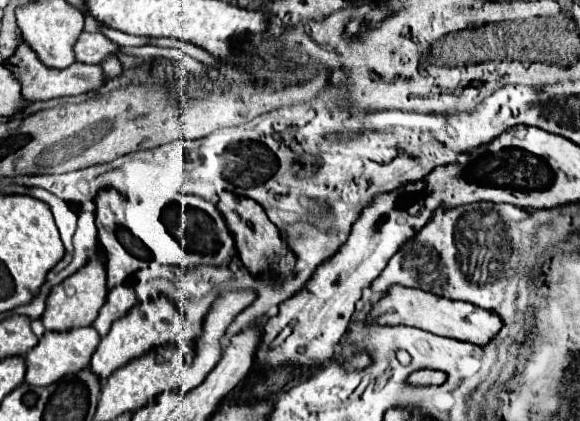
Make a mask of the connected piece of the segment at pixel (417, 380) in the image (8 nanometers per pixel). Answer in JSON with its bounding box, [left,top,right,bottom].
[410,370,446,386]

